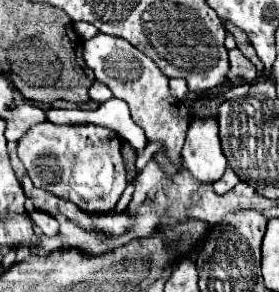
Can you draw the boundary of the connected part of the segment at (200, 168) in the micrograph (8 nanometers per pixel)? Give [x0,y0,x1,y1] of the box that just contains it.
[181,118,227,184]

